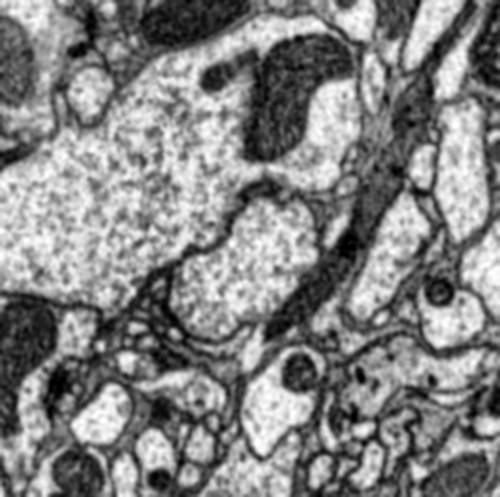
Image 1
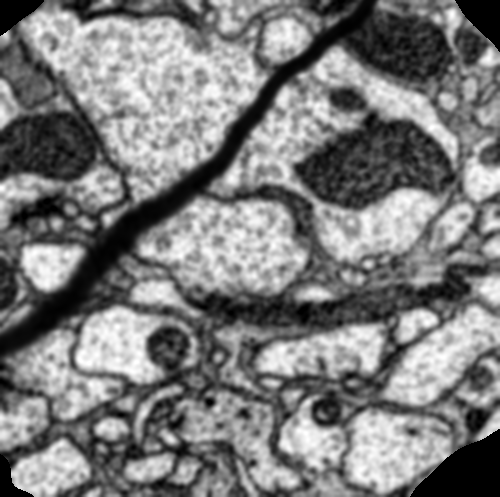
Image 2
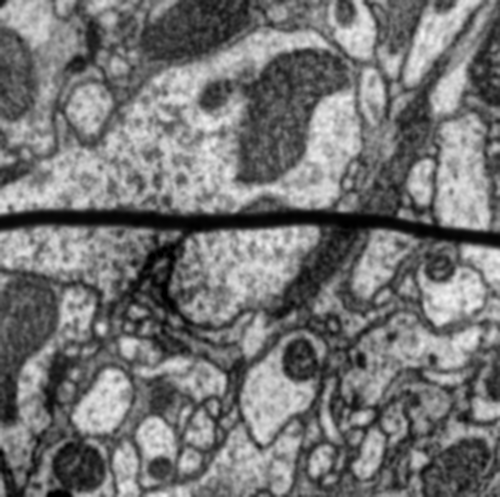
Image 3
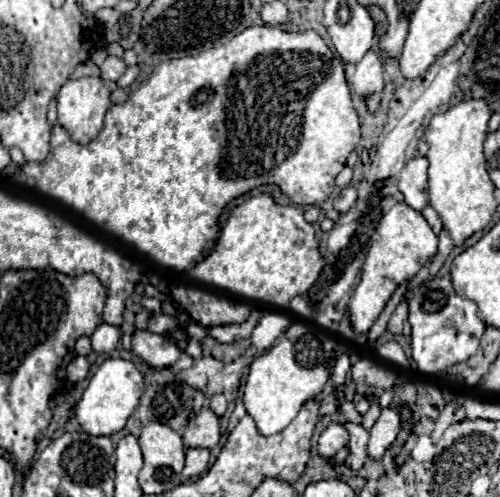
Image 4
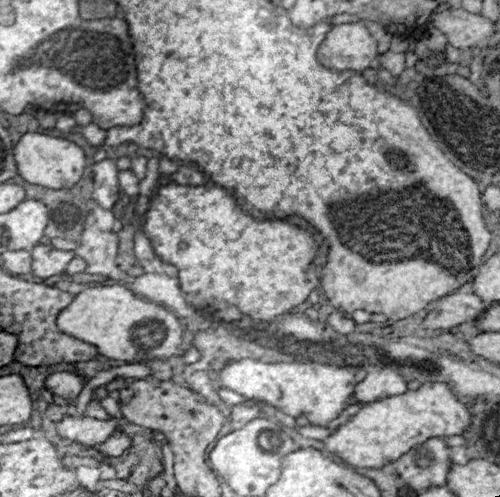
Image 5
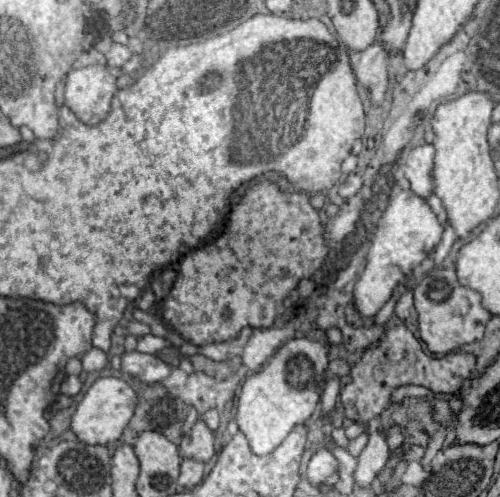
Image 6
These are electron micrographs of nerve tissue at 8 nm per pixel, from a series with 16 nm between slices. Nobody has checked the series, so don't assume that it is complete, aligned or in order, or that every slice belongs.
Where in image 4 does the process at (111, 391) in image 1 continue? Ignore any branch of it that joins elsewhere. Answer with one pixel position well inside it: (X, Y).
(110, 398)

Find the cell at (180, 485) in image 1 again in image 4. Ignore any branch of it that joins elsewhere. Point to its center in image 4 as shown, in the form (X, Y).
(196, 460)

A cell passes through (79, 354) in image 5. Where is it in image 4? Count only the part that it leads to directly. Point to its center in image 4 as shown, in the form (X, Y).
(246, 462)

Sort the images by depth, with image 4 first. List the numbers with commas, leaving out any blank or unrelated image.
4, 6, 5, 2, 3, 1

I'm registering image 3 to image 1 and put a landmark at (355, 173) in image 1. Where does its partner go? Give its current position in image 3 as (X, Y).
(355, 190)

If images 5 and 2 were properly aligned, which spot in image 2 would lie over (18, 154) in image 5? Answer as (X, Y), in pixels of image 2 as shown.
(25, 269)

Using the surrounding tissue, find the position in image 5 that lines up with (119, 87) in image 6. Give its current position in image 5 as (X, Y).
(362, 74)

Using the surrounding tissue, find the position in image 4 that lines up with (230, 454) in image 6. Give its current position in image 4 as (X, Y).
(237, 439)

